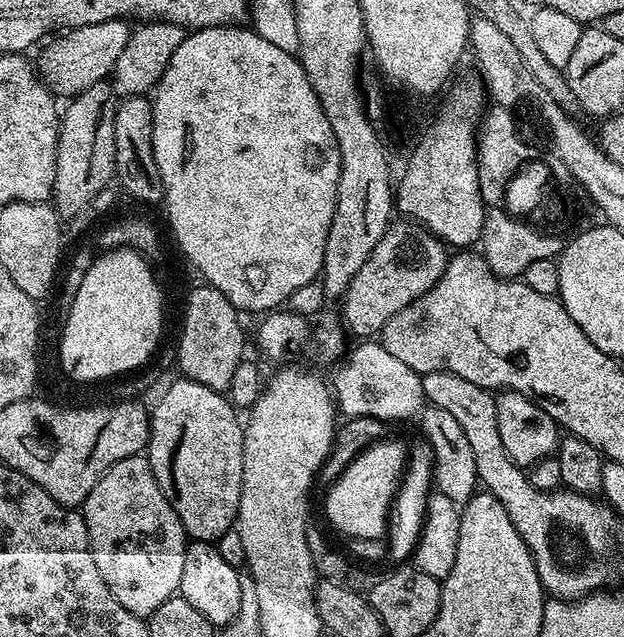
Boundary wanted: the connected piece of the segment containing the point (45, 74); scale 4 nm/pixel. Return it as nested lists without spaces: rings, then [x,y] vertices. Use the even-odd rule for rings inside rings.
[[[114,19],[97,25],[81,25],[60,34],[63,35],[60,39],[52,38],[52,43],[40,53],[39,63],[37,59],[37,74],[43,86],[56,96],[74,97],[89,89],[89,85],[104,82],[115,67],[117,57],[121,57],[131,33],[128,20]]]

